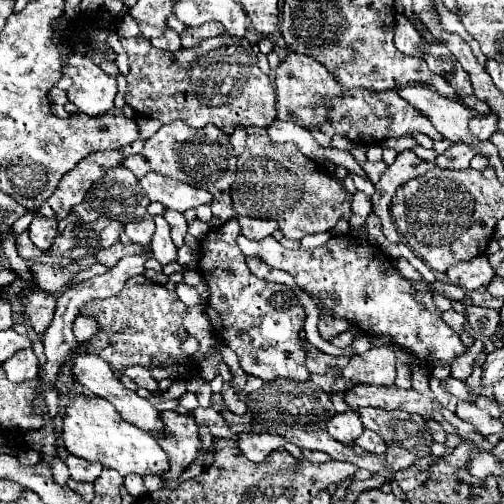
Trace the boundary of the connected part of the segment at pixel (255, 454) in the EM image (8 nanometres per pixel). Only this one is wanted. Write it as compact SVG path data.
M263 432L263 434L241 434L241 438L239 438L239 450L251 462L263 462L267 458L267 454L275 448L284 448L298 460L304 459L299 447L285 440L283 436L273 436L273 434Z

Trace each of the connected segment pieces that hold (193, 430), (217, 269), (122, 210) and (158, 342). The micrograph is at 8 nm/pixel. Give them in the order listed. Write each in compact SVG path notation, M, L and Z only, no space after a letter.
M163 412L165 432L171 436L159 436L159 446L167 452L171 468L163 476L163 480L175 480L195 458L197 452L203 448L199 438L199 428L193 416L179 414L179 412Z
M231 218L223 226L213 228L201 240L199 268L211 292L205 314L209 316L209 322L219 340L239 356L241 368L247 374L267 382L273 382L277 378L305 382L309 380L309 372L303 366L305 350L299 340L305 310L295 298L293 290L251 274L245 264L245 256L235 242L237 236L239 224L237 218Z
M117 166L117 168L109 170L109 174L105 174L105 178L101 182L91 186L85 200L73 208L73 214L77 214L83 222L93 222L101 216L117 218L123 224L141 220L147 214L149 198L145 198L145 194L141 194L141 186L137 186L137 182L139 182L139 178L133 176L129 170L125 170L125 166Z
M129 278L117 296L93 300L81 308L81 314L93 316L99 324L97 338L85 342L85 350L103 358L113 370L125 370L137 364L147 368L155 380L163 380L167 376L181 380L181 376L191 374L193 368L191 358L181 352L181 344L187 338L183 328L185 310L187 308L177 294L171 294L165 286Z

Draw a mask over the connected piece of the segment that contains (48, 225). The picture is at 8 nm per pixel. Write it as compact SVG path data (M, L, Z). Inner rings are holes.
M35 216L35 220L31 222L29 226L29 236L31 236L31 242L47 252L49 246L53 244L55 236L57 236L57 222L55 220L47 220L47 218L41 218L41 216Z

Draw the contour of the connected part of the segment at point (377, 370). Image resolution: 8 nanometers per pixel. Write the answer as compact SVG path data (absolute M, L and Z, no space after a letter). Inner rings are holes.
M373 346L365 354L353 356L343 368L343 378L353 384L393 386L395 382L395 350L391 346Z

